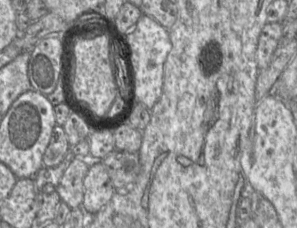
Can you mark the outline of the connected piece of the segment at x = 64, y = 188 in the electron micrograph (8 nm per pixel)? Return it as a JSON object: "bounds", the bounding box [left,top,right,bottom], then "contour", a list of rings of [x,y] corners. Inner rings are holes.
{"bounds":[57,158,90,210],"contour":[[[74,158],[64,171],[57,192],[61,201],[71,210],[81,208],[84,200],[84,178],[88,173],[90,160]]]}

